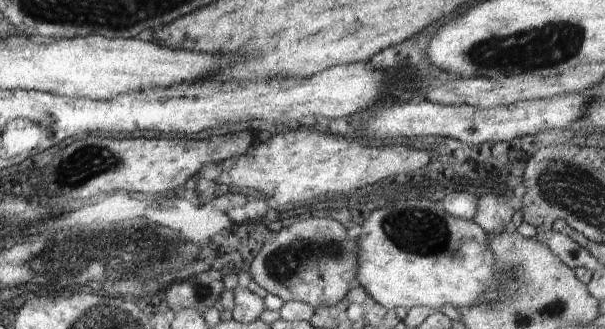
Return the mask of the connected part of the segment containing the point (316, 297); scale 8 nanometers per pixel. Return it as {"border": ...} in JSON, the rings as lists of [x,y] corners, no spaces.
{"border":[[[309,218],[282,228],[272,243],[263,244],[249,273],[253,281],[284,302],[305,302],[311,307],[331,307],[343,301],[357,278],[357,239],[347,237],[341,223]]]}

